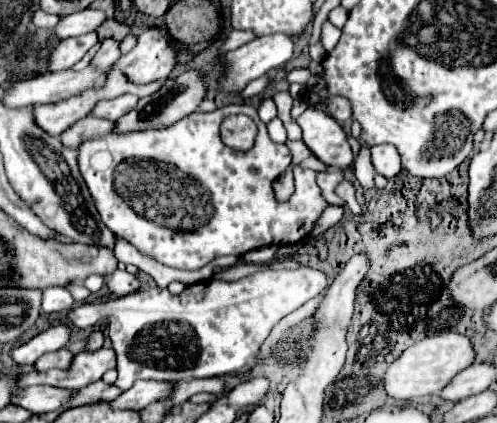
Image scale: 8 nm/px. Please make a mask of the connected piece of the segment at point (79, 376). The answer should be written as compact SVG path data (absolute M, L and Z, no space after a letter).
M99 349L95 353L81 351L73 359L69 371L33 371L19 379L17 385L53 385L61 389L81 389L93 381L99 381L107 369L115 369L115 351Z

